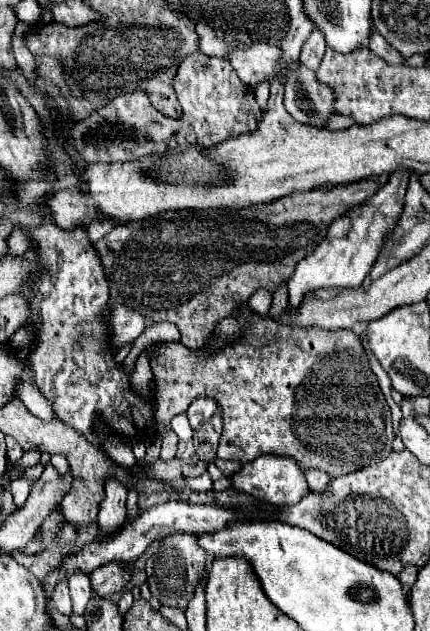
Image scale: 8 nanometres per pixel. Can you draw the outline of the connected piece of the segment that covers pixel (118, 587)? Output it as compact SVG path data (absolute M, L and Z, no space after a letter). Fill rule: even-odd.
M116 560L110 564L102 564L94 572L90 572L92 588L102 598L122 592L128 586L130 578L132 578L132 568Z

